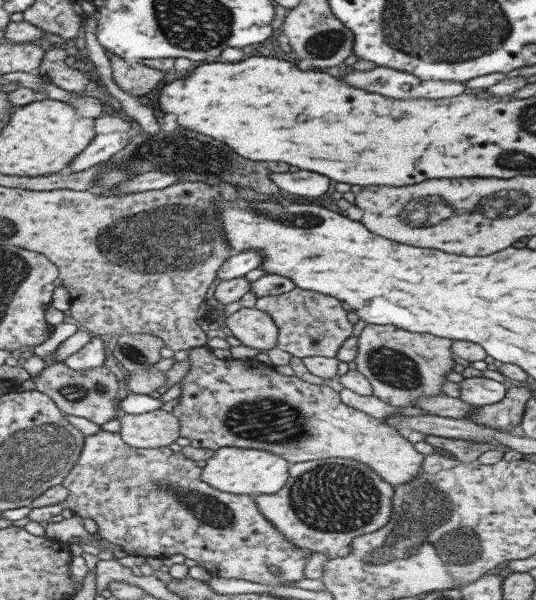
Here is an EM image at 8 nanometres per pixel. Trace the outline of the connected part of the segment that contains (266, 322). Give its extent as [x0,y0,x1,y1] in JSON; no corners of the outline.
[225,308,279,351]

